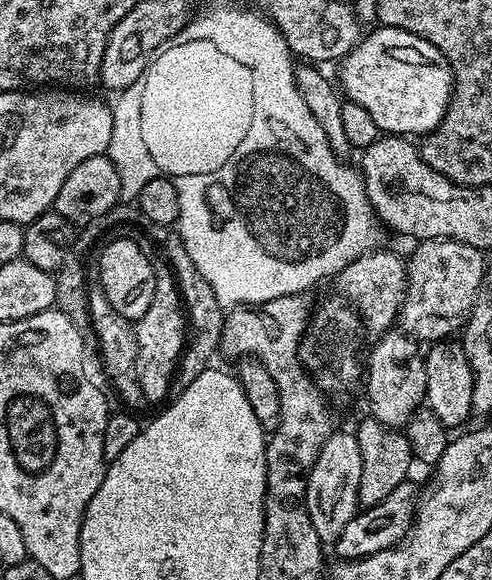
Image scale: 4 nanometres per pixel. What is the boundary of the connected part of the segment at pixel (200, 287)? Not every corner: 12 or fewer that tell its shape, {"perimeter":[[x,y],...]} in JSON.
{"perimeter":[[179,237],[163,246],[191,334],[171,388],[218,354],[226,312]]}

